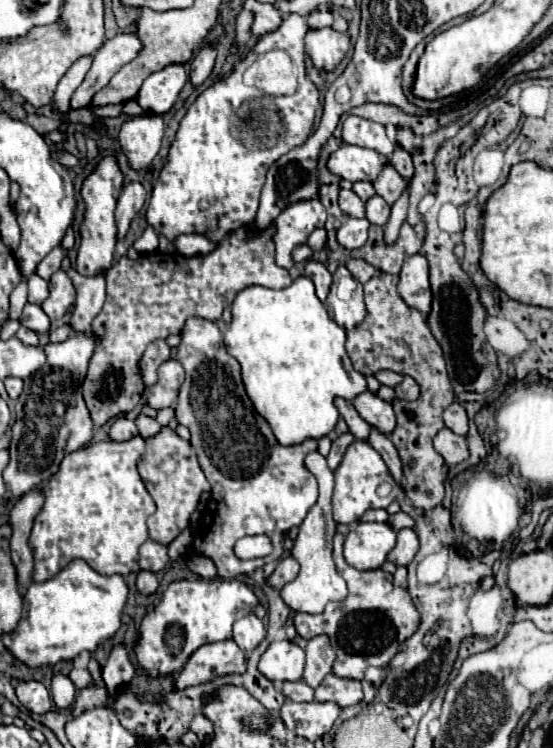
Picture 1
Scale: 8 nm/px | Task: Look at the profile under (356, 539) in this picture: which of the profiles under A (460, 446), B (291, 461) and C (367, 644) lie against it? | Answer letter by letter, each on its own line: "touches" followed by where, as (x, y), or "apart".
A: apart
B: apart
C: touches (352, 565)

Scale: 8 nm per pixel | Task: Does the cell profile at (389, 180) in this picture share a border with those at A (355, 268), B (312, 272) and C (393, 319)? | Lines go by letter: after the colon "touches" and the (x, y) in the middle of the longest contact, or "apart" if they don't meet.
A: apart
B: apart
C: apart

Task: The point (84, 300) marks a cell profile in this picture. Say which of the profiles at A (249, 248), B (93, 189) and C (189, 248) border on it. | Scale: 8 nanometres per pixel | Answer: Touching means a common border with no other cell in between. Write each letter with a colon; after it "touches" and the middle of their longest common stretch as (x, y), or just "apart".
A: touches (103, 305)
B: touches (88, 276)
C: apart

